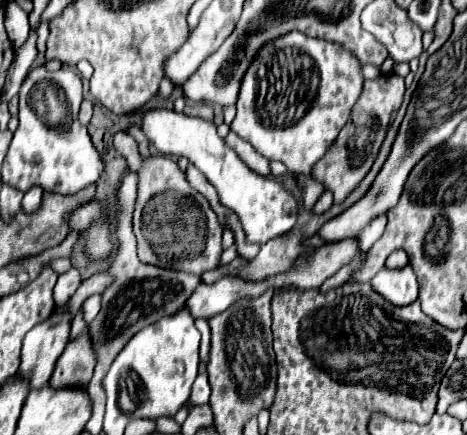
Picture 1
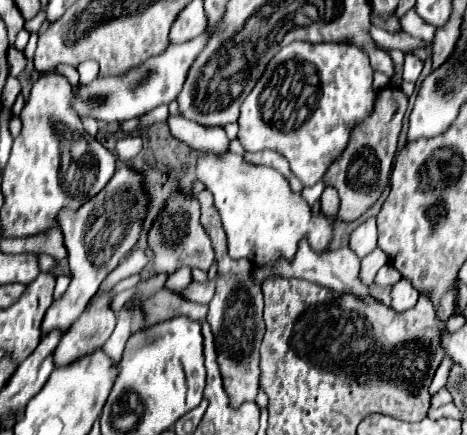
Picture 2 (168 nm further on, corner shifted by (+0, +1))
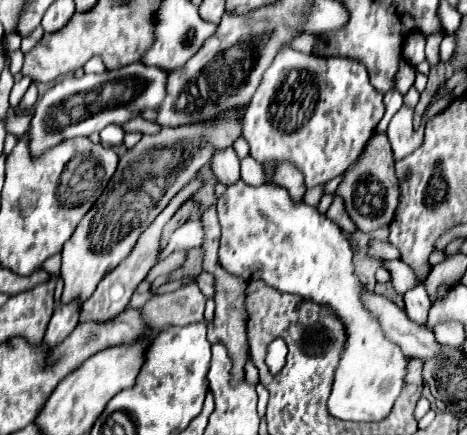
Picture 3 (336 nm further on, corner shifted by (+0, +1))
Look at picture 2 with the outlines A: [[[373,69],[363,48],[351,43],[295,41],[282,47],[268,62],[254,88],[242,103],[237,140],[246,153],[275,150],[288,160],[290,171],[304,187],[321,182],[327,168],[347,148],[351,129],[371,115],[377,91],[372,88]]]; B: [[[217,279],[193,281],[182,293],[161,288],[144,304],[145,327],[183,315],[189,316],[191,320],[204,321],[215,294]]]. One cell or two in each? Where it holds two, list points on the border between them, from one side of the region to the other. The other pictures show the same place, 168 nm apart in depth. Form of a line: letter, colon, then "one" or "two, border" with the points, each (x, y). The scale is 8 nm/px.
A: one
B: two, border (180, 293), (193, 302), (208, 303)

